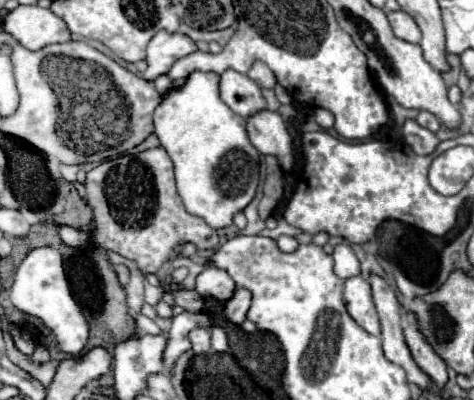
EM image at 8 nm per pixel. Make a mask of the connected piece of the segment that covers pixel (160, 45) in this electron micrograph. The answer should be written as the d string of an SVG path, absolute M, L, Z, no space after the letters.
M160 30L148 44L148 56L146 56L146 62L148 62L148 68L146 72L142 74L142 78L146 80L156 80L158 76L162 74L168 74L172 64L182 58L182 56L188 56L196 50L196 44L188 38L188 36L182 36L178 32L174 34L168 34L164 30Z

